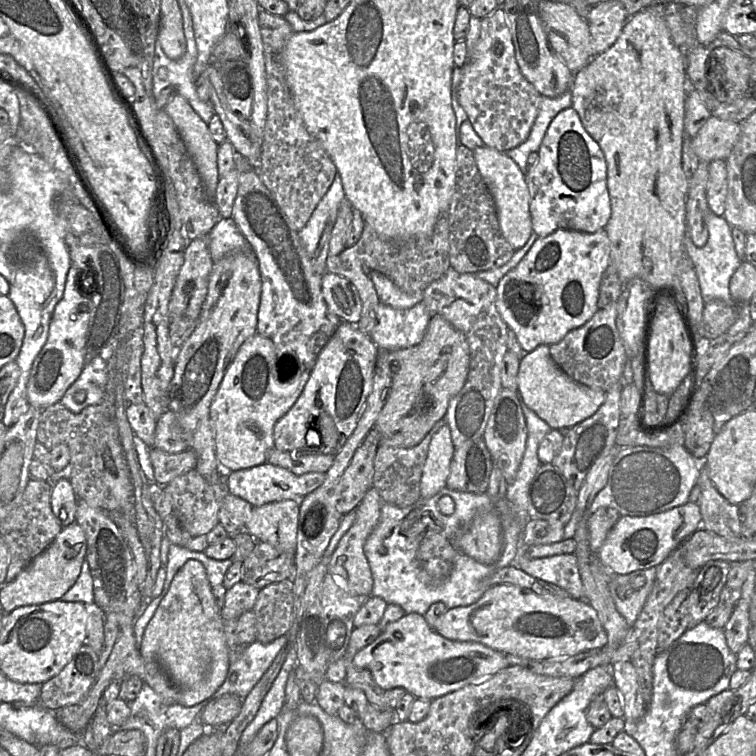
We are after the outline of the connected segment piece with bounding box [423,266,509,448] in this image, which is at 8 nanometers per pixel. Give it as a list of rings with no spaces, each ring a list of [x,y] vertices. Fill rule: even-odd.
[[[451,266],[423,293],[431,318],[443,316],[455,329],[463,333],[470,350],[470,364],[466,382],[451,398],[445,414],[454,448],[468,440],[482,438],[494,400],[502,389],[500,370],[507,349],[508,326],[496,306],[496,287],[475,273],[459,273]]]

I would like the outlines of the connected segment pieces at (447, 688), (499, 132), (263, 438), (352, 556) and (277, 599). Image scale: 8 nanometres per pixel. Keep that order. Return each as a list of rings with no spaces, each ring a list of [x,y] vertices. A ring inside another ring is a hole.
[[[408,613],[389,625],[371,644],[356,652],[352,665],[368,670],[383,690],[400,687],[416,699],[433,700],[479,682],[510,664],[507,656],[478,642],[444,638],[418,613]]]
[[[502,7],[481,19],[479,40],[462,67],[458,101],[484,145],[507,152],[529,136],[540,94],[518,66],[509,23]]]
[[[257,333],[241,345],[228,366],[210,406],[215,455],[222,470],[233,472],[267,463],[267,456],[274,447],[274,426],[297,401],[310,373],[297,356],[286,351],[278,351],[269,338]]]
[[[372,486],[355,509],[356,517],[353,525],[342,536],[333,554],[326,560],[328,573],[345,591],[355,596],[372,596],[373,577],[363,547],[367,537],[379,522],[381,507],[381,496],[376,488]]]
[[[292,580],[265,586],[252,608],[256,618],[256,641],[268,644],[287,635],[292,626],[294,594]]]

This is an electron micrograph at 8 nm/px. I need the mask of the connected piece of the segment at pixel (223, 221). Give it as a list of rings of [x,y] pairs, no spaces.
[[[232,217],[221,218],[206,235],[206,238],[214,263],[249,246]]]

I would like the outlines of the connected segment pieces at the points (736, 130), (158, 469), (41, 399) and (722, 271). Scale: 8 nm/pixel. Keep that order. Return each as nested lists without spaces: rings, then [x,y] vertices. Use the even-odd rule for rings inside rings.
[[[711,116],[691,138],[692,148],[700,161],[710,163],[726,160],[732,152],[741,131],[740,123]]]
[[[151,447],[149,456],[154,470],[154,480],[161,486],[195,469],[197,465],[197,455],[192,449],[169,454]]]
[[[69,268],[63,297],[57,303],[49,325],[47,341],[32,364],[27,382],[30,406],[45,409],[60,402],[68,388],[79,378],[84,367],[84,346],[93,304],[78,288],[81,270]]]
[[[710,209],[706,212],[704,219],[709,236],[706,245],[702,248],[696,247],[687,233],[686,226],[685,254],[690,258],[696,271],[704,303],[706,304],[711,300],[718,299],[728,305],[736,305],[733,302],[729,284],[731,277],[743,260],[736,253],[731,233],[732,227],[723,216],[717,216]]]

